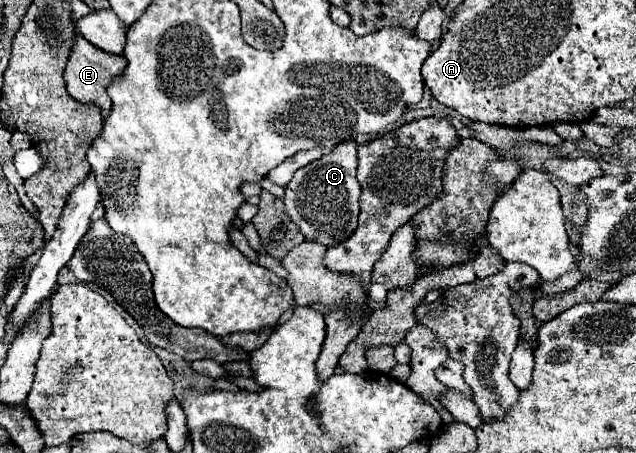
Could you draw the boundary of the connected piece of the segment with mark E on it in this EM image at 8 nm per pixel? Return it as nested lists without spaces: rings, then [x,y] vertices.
[[[75,31],[75,43],[73,49],[69,53],[69,61],[65,67],[65,85],[67,85],[67,93],[85,105],[97,105],[101,109],[103,119],[107,119],[109,111],[111,111],[111,99],[107,97],[107,87],[109,83],[123,75],[127,67],[127,61],[123,55],[111,55],[111,53],[103,53],[101,49],[97,49],[95,45],[91,45],[87,39],[83,39],[77,31]]]

